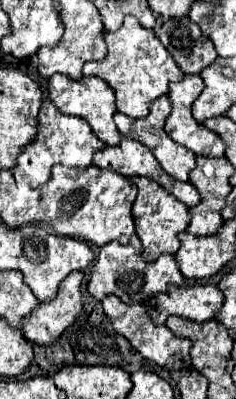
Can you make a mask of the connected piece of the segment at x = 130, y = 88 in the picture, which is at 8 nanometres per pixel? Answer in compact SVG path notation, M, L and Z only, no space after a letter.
M125 17L123 25L113 31L105 33L107 43L107 57L103 61L93 61L83 67L83 75L95 75L107 81L115 89L117 97L117 111L141 119L149 113L149 105L169 93L169 83L177 83L183 79L183 71L173 61L171 53L163 47L163 43L157 39L157 35L151 29L141 27L135 17Z

